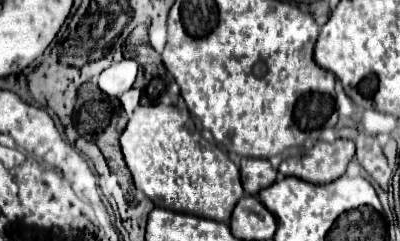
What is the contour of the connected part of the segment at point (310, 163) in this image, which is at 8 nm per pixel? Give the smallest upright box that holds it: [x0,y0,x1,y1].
[278,138,356,184]

